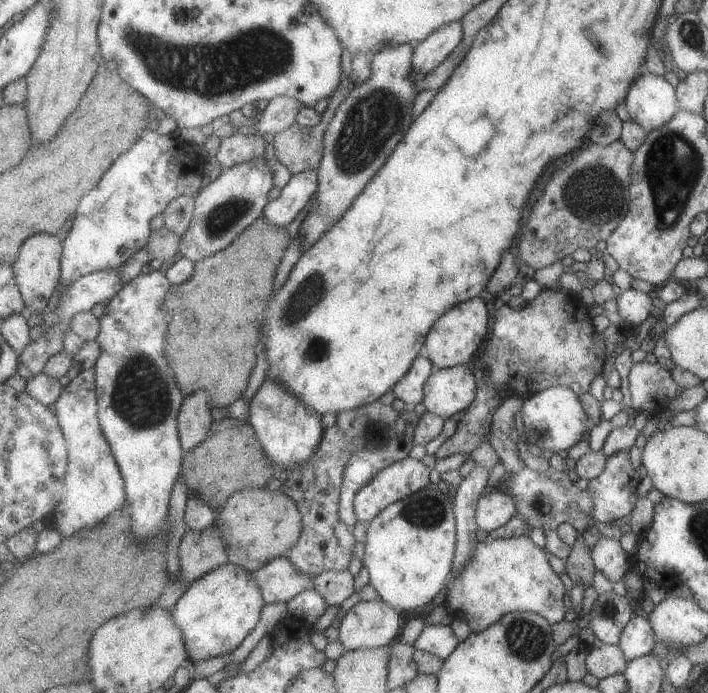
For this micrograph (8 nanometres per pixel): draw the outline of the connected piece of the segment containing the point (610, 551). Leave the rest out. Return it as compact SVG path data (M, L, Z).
M602 535L591 552L596 570L603 573L612 583L624 580L630 568L631 558L618 540Z

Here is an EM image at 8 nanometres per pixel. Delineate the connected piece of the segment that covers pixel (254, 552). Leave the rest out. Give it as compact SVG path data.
M268 488L238 491L219 513L217 524L220 524L228 542L230 561L254 572L277 558L288 557L305 531L305 516L298 502L282 488L273 491Z

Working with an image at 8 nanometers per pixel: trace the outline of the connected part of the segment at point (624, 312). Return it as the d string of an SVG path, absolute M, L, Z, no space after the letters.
M635 289L622 290L616 297L619 316L629 328L645 323L652 310L652 298L649 294Z

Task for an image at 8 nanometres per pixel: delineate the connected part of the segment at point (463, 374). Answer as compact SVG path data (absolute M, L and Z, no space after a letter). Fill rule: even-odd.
M469 364L438 369L426 386L426 408L443 418L461 416L477 399L477 378Z

